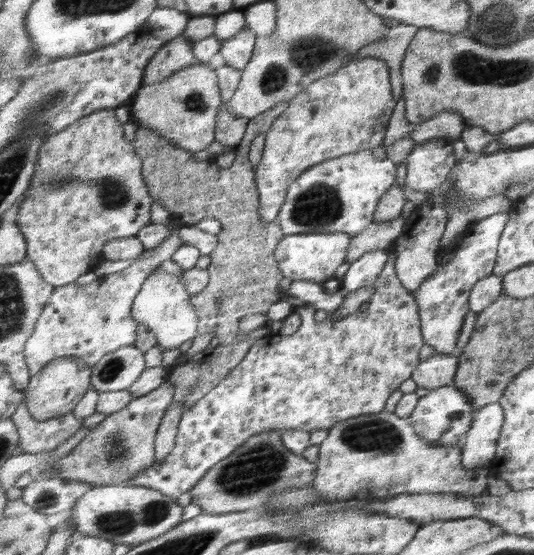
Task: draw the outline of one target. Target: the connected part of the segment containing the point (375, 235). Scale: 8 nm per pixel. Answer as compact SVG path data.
M402 215L389 222L380 222L379 224L370 224L362 233L352 238L346 261L348 263L359 260L367 252L376 249L386 249L391 246L406 227L407 220Z

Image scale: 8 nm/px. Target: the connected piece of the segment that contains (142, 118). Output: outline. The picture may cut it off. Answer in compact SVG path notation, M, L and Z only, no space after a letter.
M196 62L170 79L143 86L129 102L131 118L160 132L174 144L194 152L206 150L215 141L216 120L222 106L217 74L207 63Z

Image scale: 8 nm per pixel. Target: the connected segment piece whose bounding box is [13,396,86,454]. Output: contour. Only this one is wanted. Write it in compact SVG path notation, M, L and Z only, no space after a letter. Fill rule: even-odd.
M28 397L20 403L20 410L13 418L22 438L20 451L30 454L52 454L62 442L78 434L86 420L70 413L47 421L39 421L28 408Z

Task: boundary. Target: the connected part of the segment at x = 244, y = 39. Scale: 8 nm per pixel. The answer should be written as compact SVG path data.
M245 26L240 34L223 41L223 46L220 47L219 52L222 54L226 65L243 71L254 54L255 43L256 34L254 30Z

